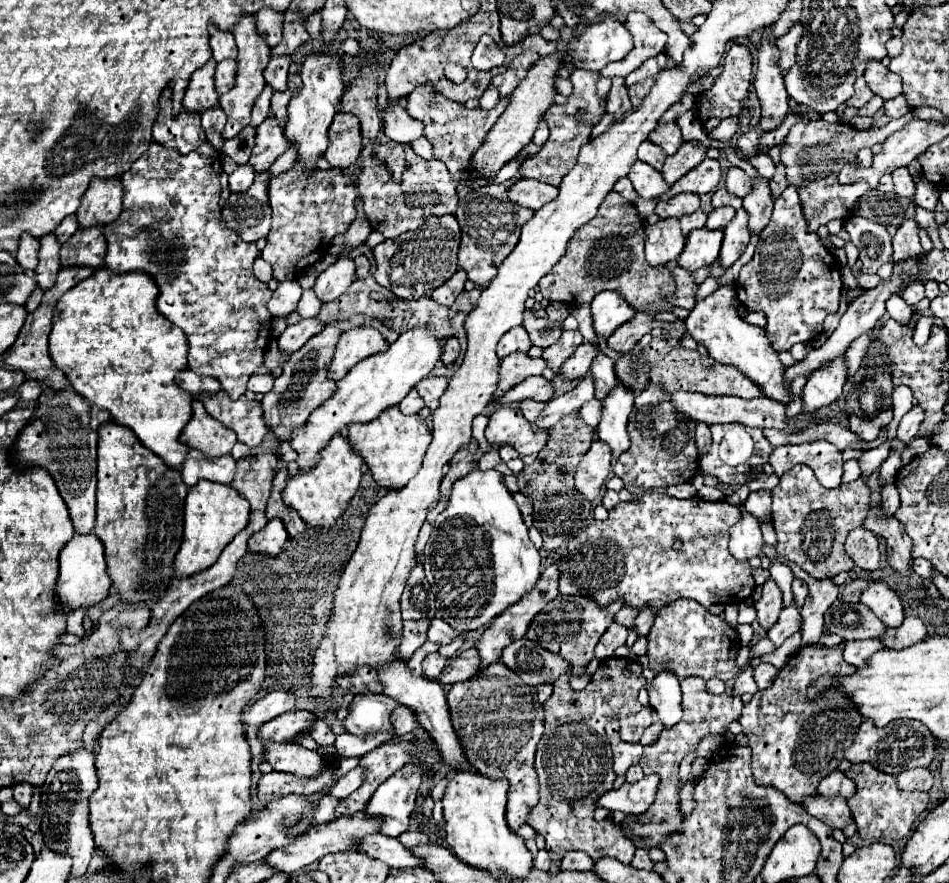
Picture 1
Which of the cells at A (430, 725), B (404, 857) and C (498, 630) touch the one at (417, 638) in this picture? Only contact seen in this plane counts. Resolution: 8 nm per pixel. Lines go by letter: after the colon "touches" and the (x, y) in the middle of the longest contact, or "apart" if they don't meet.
A: touches (400, 657)
B: apart
C: apart

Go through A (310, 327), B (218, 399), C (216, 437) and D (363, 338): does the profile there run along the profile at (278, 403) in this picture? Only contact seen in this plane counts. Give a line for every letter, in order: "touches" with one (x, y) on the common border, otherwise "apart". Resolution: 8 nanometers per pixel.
A: touches (308, 339)
B: touches (263, 418)
C: apart
D: touches (331, 358)

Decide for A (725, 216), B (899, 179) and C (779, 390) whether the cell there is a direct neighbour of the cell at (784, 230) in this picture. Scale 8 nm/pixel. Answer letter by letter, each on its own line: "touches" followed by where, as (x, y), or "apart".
A: apart
B: apart
C: touches (769, 340)

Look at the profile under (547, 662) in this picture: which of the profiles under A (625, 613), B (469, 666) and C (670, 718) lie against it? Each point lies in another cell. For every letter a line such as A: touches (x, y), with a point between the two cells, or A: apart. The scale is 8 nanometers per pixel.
A: apart
B: apart
C: apart

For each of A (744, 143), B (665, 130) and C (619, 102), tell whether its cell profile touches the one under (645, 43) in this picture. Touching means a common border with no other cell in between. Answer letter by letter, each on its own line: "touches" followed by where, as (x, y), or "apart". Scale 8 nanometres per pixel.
A: apart
B: apart
C: touches (618, 76)

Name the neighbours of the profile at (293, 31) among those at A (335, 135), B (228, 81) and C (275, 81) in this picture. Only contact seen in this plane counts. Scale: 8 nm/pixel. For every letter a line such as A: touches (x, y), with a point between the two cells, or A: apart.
A: apart
B: apart
C: touches (280, 55)

